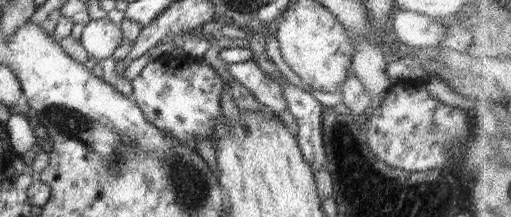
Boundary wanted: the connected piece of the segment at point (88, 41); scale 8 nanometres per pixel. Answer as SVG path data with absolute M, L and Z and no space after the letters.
M110 18L90 20L82 30L80 43L86 51L97 60L111 57L114 49L122 45L123 31Z

